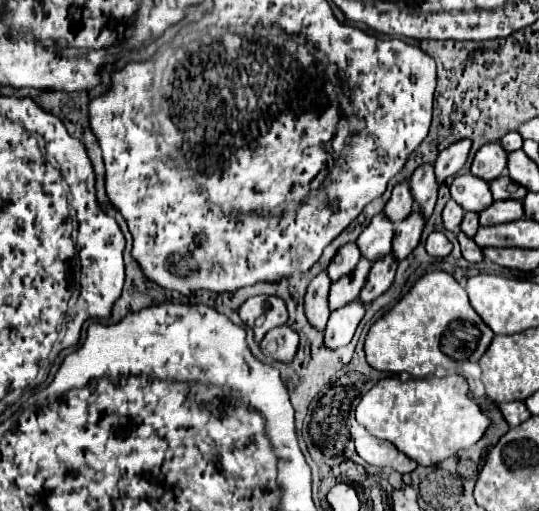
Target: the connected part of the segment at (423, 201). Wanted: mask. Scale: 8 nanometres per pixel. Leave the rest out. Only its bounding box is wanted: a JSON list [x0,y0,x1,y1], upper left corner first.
[410,164,438,218]

